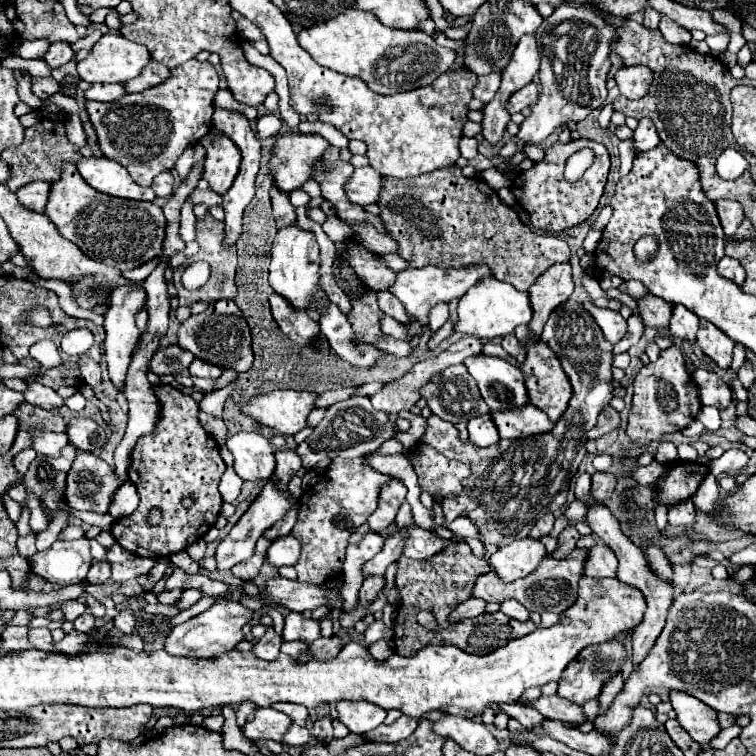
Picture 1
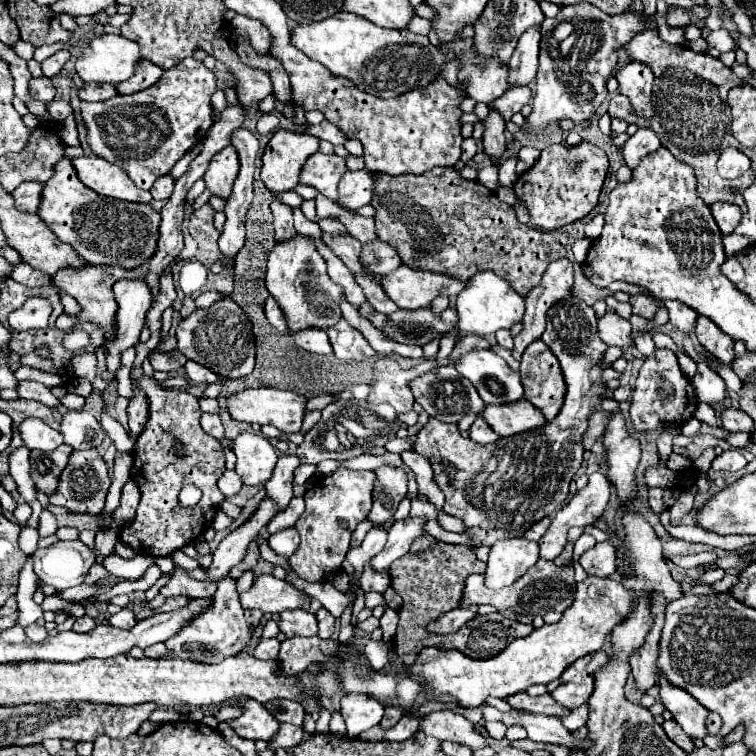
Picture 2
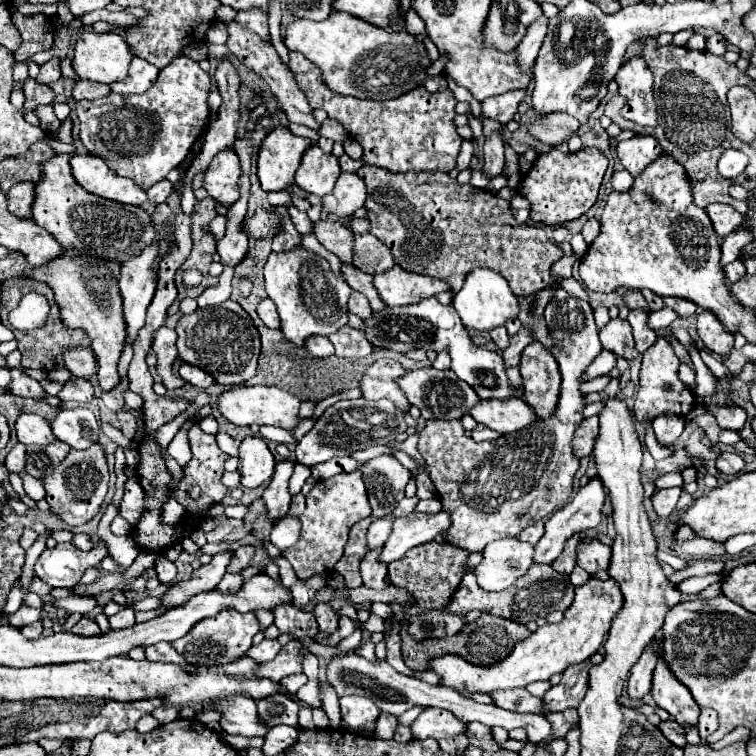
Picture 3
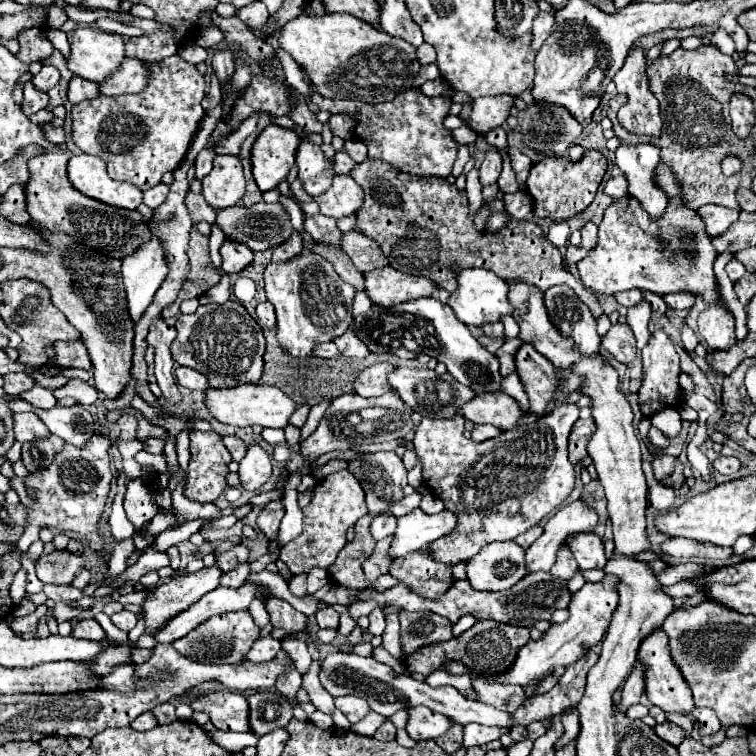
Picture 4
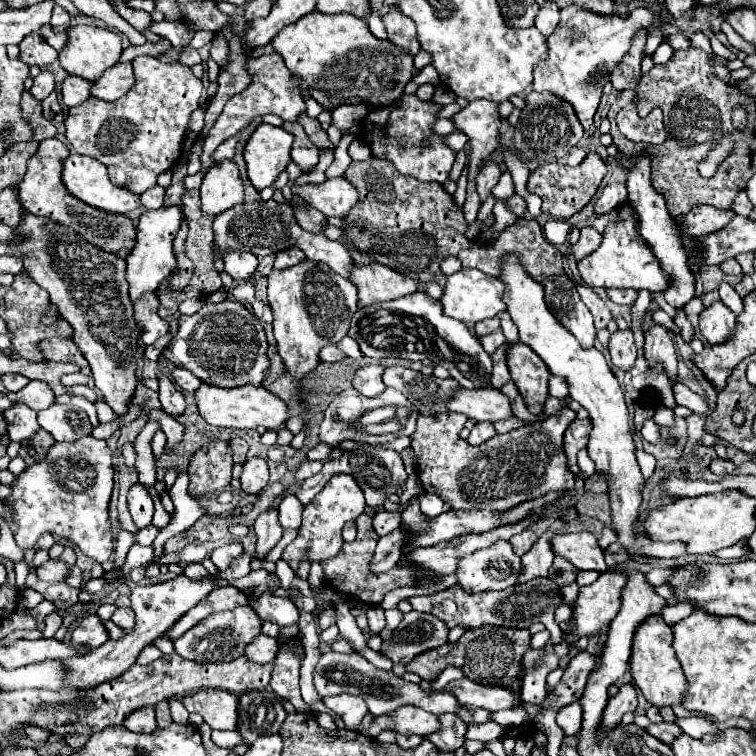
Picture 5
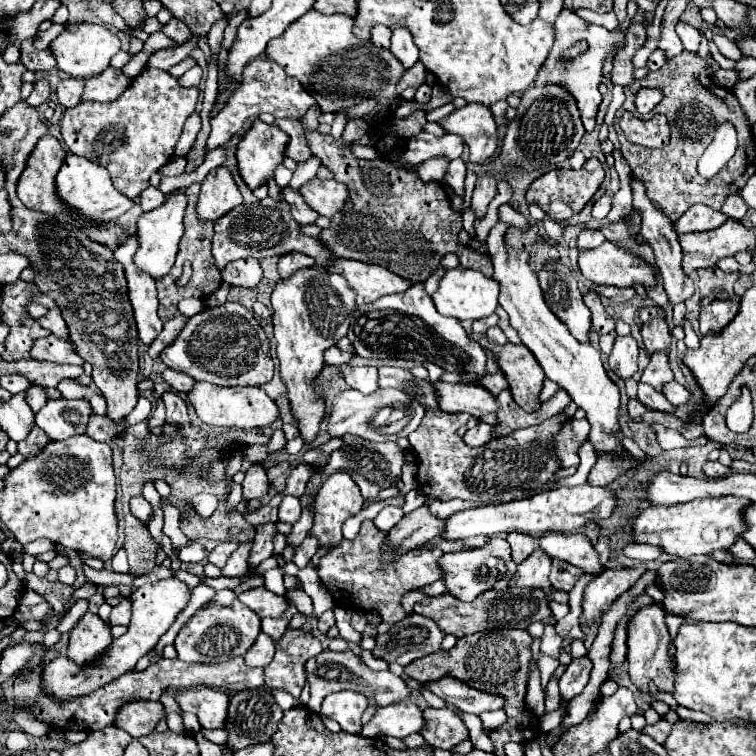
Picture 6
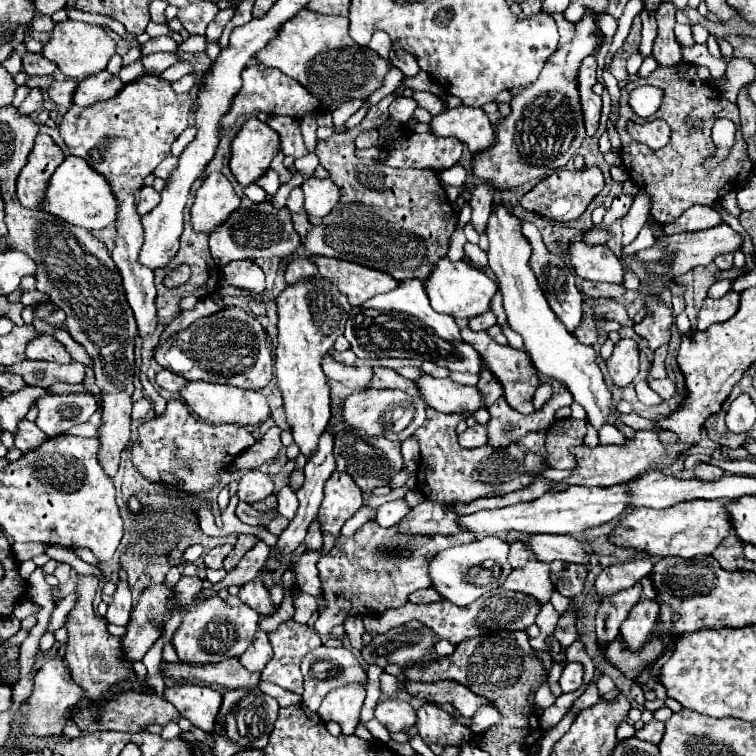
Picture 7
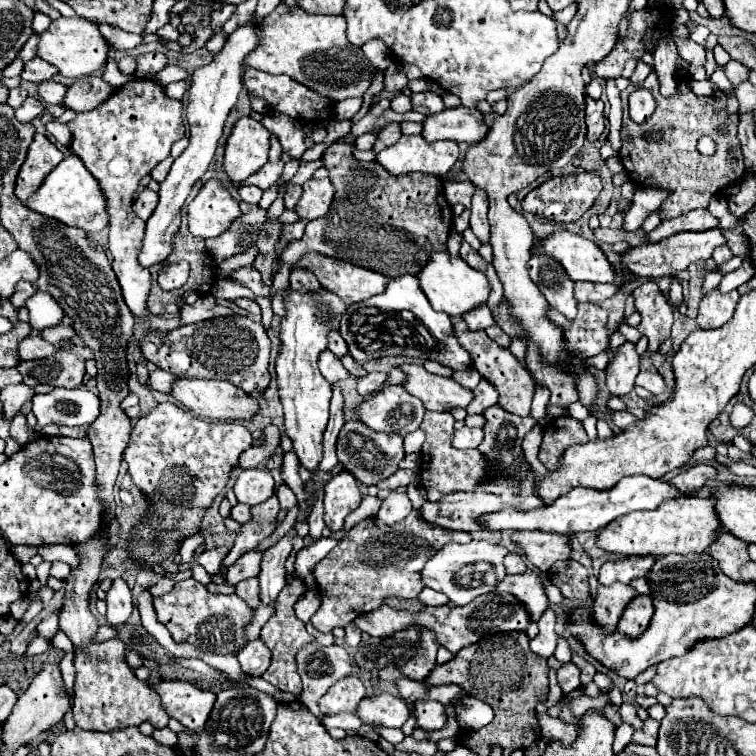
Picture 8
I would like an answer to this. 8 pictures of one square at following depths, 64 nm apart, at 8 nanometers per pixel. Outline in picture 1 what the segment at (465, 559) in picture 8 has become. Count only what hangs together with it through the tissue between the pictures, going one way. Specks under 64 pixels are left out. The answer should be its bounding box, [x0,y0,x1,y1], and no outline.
[490,538,548,582]

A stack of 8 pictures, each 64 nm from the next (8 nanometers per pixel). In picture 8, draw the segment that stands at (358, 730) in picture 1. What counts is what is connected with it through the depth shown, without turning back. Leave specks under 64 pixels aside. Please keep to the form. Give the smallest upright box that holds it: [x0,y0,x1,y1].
[318,676,366,716]

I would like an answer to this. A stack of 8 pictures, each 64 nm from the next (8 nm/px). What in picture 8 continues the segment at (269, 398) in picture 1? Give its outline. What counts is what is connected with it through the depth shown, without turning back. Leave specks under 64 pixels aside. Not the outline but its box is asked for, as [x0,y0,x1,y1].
[170,378,258,420]

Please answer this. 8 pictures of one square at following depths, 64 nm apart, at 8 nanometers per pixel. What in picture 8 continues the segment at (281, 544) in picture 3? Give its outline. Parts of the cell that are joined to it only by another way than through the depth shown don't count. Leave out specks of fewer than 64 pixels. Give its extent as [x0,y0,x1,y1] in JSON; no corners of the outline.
[276,484,296,510]

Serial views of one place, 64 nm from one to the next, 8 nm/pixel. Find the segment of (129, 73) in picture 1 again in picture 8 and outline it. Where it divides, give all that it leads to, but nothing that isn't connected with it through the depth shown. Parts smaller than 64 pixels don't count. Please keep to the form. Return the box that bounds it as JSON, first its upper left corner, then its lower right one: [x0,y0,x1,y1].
[36,16,108,80]

